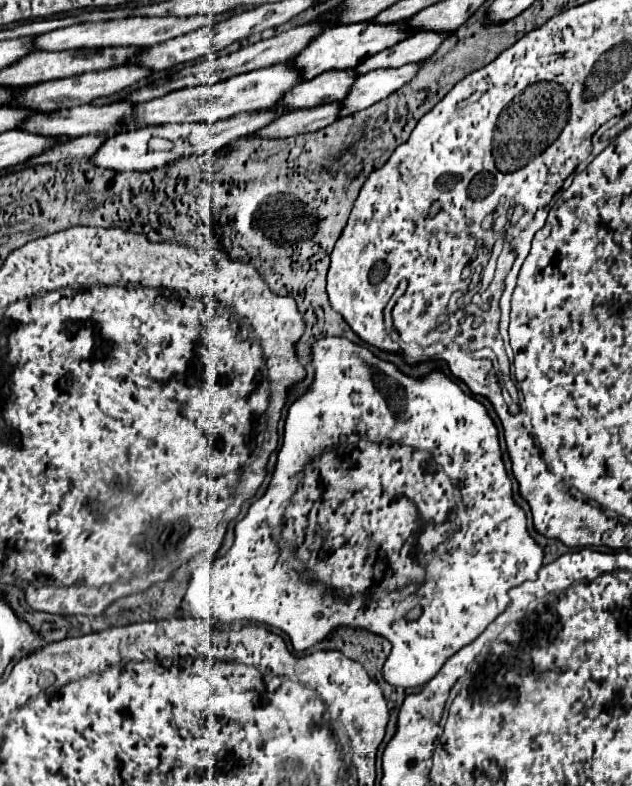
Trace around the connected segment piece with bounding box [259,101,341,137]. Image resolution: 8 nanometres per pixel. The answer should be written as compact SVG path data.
M335 101L331 105L317 105L317 109L301 109L291 111L283 119L277 119L275 123L263 127L259 131L261 137L291 137L297 133L317 131L333 121L339 119L339 105L341 101Z

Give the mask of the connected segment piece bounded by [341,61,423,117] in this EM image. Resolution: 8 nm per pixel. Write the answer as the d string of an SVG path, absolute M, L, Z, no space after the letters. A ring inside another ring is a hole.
M417 61L411 65L401 65L399 69L377 69L361 75L355 81L351 93L343 99L341 117L367 109L369 105L389 97L393 91L407 85L407 81L411 81L411 77L415 77L415 73L419 71L419 65L423 63Z

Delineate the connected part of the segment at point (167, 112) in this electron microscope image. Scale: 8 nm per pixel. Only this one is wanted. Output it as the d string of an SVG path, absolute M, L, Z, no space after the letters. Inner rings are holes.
M287 59L287 61L275 63L271 67L233 75L225 81L215 83L215 85L187 87L187 89L167 93L159 99L141 103L141 105L137 105L133 123L125 125L121 131L131 131L131 129L147 127L147 125L163 125L163 123L193 123L193 121L209 121L211 123L211 121L233 117L243 111L257 111L257 109L273 107L275 103L279 103L279 99L285 97L287 91L291 91L295 85L299 85L303 81L305 79L303 79L301 71L295 69L291 59ZM155 103L159 103L159 107Z

